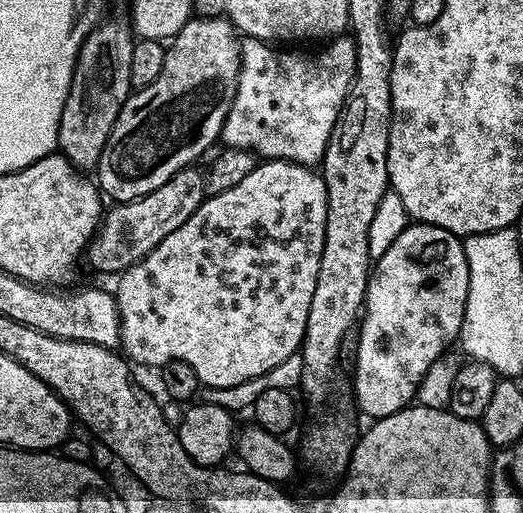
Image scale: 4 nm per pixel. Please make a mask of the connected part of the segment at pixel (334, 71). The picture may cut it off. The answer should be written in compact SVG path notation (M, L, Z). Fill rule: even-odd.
M343 33L327 42L319 51L294 51L298 49L283 49L278 45L266 43L263 39L243 38L240 43L238 53L238 84L236 85L236 97L228 109L228 117L222 126L221 142L227 147L244 149L250 151L255 157L268 159L288 159L292 163L303 163L305 167L314 167L321 164L328 141L332 137L332 129L340 117L340 109L344 105L347 93L350 92L350 86L356 73L356 45L349 34Z

